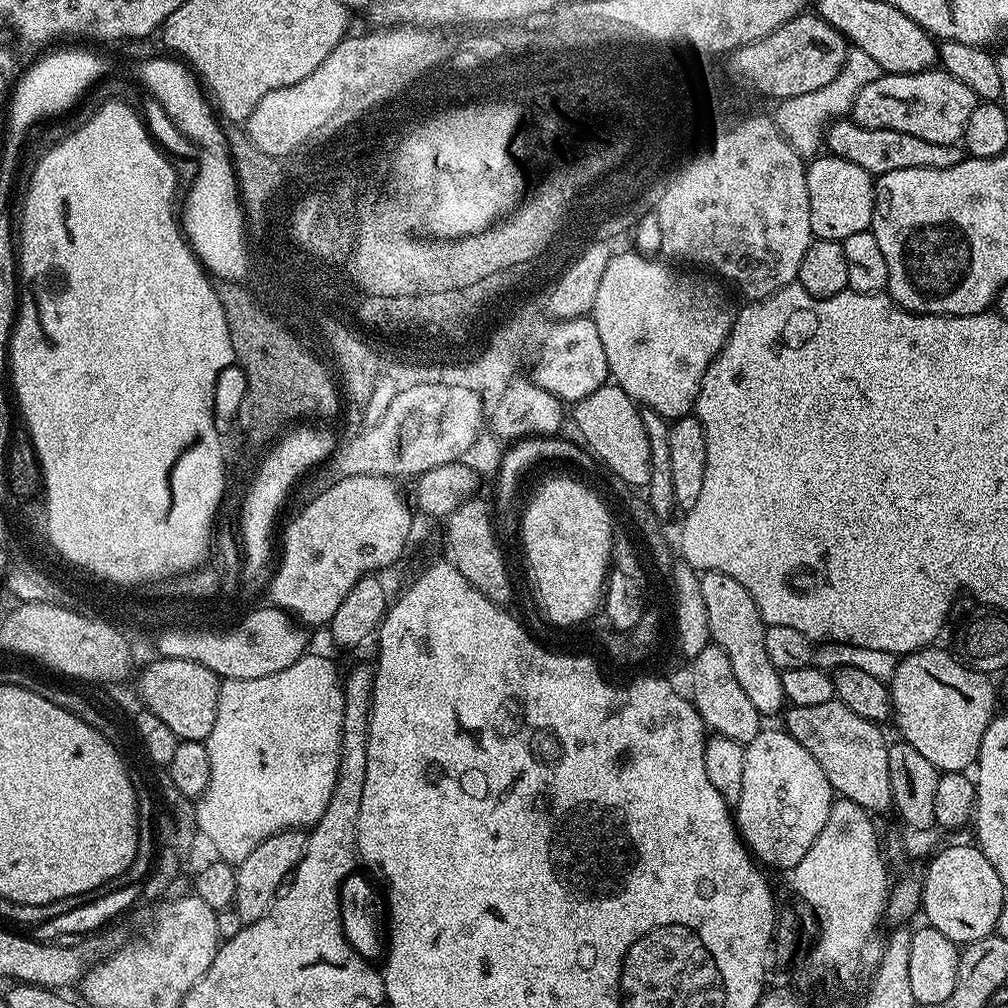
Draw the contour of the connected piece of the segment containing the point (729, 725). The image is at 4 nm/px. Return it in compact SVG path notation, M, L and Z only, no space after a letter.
M709 643L702 654L691 657L692 664L692 705L698 710L705 729L709 733L726 738L734 738L734 742L747 745L762 731L762 717L754 710L749 696L742 691L738 678L734 678L734 666L730 666L730 658L717 644Z

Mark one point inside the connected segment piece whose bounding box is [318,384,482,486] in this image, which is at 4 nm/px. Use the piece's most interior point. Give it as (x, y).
(429, 425)

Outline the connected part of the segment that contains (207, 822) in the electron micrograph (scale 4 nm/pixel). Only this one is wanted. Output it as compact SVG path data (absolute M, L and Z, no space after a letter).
M305 654L301 656L298 662L294 662L294 666L286 666L286 670L278 670L278 674L266 674L266 678L250 678L249 680L224 680L220 686L218 694L218 714L214 718L214 730L210 730L207 740L203 741L206 746L206 754L210 754L210 782L208 789L205 790L202 798L195 801L196 805L196 826L201 837L204 836L212 843L212 848L219 859L233 866L239 866L246 858L250 858L250 850L254 850L266 838L270 838L279 832L285 832L288 828L297 830L311 829L312 825L318 822L318 818L322 818L322 814L326 810L326 806L330 806L330 796L334 794L334 782L338 778L338 762L340 761L340 743L342 742L342 714L344 713L344 685L342 683L341 673L336 673L336 668L324 656L312 656L313 654Z

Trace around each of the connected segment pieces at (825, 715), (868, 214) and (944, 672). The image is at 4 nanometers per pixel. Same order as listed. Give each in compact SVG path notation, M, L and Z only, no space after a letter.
M837 699L830 702L822 702L822 706L791 706L783 713L783 731L798 742L798 746L806 746L806 751L822 766L822 774L830 782L833 793L845 800L853 800L858 806L862 806L869 814L884 812L893 807L892 787L890 786L890 758L888 749L890 740L884 737L884 732L875 720L862 718L862 714L854 714L850 706L846 706Z
M831 154L817 155L811 163L806 168L806 186L810 194L810 226L813 237L842 242L850 238L850 234L869 231L876 201L874 177L862 170L862 166L854 166L854 162L846 162L846 158Z
M940 646L907 653L897 663L890 681L892 716L900 731L899 739L914 746L926 762L941 772L971 769L980 753L982 738L997 711L996 688L992 680L989 673L979 672L963 659L955 660Z

